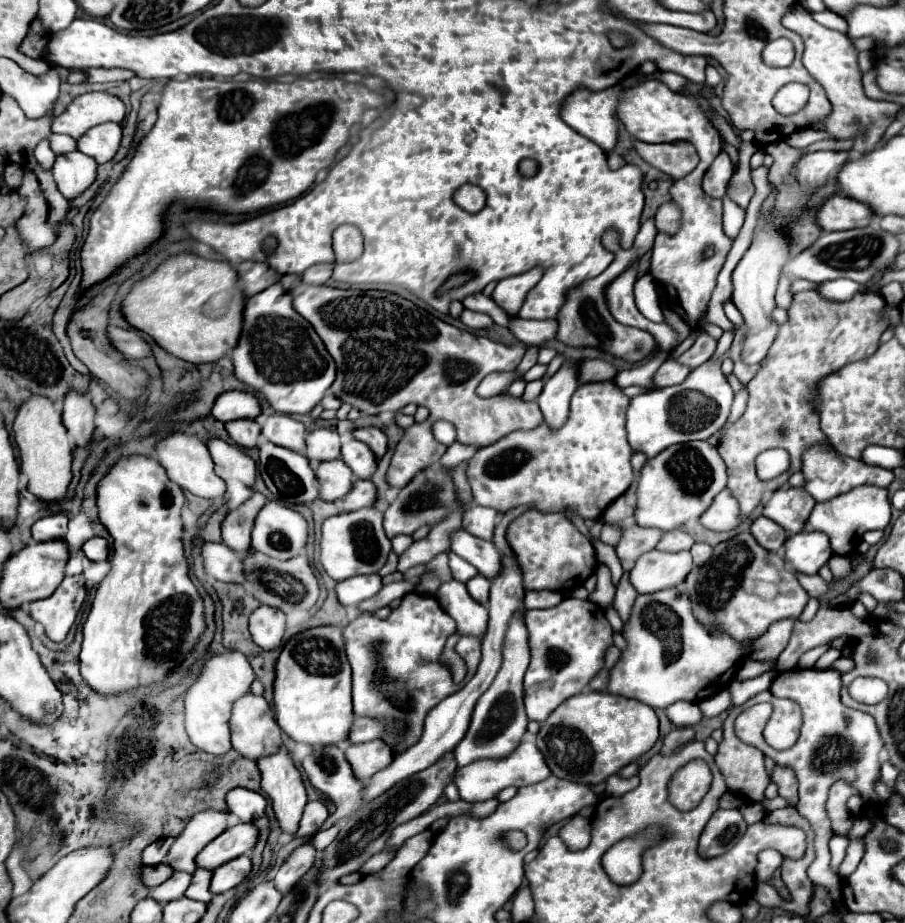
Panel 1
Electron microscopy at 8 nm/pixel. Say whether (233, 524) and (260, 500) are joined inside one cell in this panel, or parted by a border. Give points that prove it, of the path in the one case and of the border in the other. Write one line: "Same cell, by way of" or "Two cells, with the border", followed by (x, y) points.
Same cell, by way of (244, 515)

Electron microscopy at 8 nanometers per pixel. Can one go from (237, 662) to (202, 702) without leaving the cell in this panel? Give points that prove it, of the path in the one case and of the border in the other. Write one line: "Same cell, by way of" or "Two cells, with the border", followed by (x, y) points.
Same cell, by way of (219, 686)

